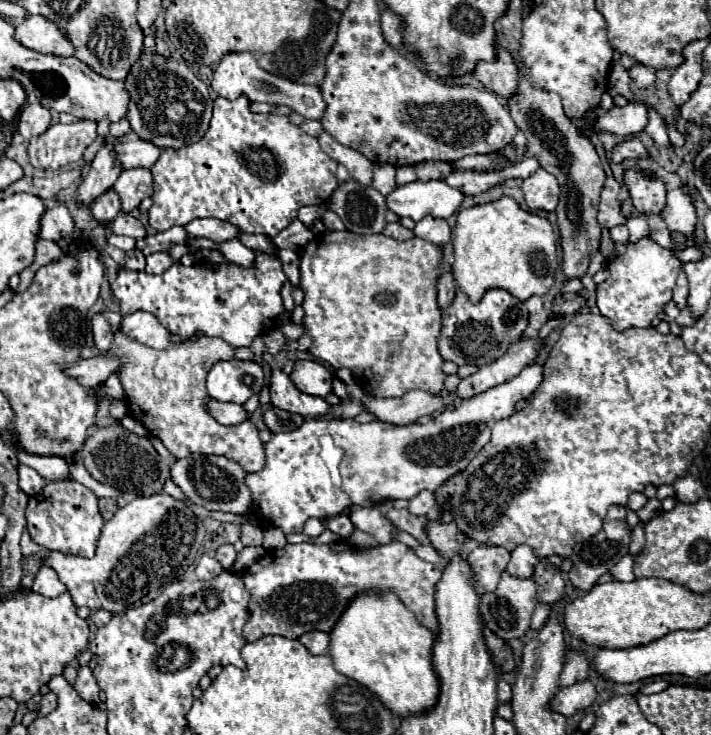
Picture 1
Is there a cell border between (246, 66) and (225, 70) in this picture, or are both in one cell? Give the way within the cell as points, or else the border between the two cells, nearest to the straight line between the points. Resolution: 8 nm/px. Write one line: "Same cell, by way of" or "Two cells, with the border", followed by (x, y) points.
Same cell, by way of (230, 58)

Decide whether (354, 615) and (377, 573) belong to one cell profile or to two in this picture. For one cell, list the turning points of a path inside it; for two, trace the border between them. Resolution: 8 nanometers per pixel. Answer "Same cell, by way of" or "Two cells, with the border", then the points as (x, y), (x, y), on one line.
Two cells, with the border (330, 634), (354, 597), (367, 592), (379, 594), (392, 592), (414, 613), (416, 619), (435, 635)

